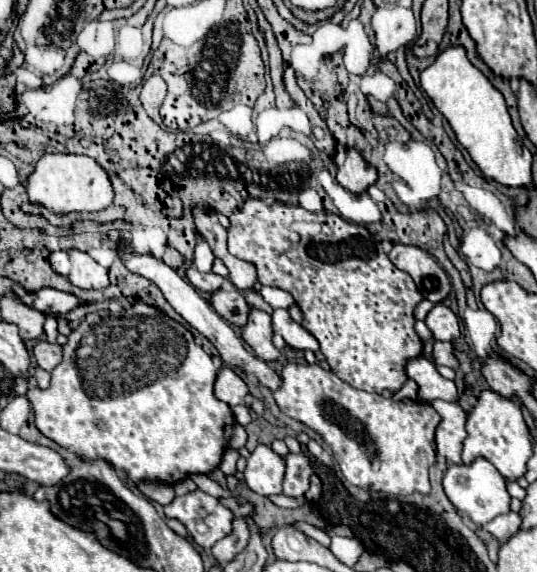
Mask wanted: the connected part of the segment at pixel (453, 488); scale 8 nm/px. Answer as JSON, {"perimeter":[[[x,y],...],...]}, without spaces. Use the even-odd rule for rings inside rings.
{"perimeter":[[[477,457],[469,465],[465,465],[465,463],[459,463],[459,465],[449,463],[449,467],[445,471],[445,477],[443,477],[443,489],[445,489],[447,497],[449,497],[449,501],[459,511],[467,511],[471,515],[471,521],[475,525],[485,525],[491,519],[495,519],[497,515],[509,513],[511,497],[507,493],[507,479],[485,457]]]}

